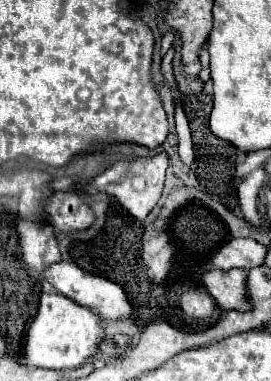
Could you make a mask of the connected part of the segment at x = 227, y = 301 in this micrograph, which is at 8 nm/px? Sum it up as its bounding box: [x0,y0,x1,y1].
[201,270,247,310]

